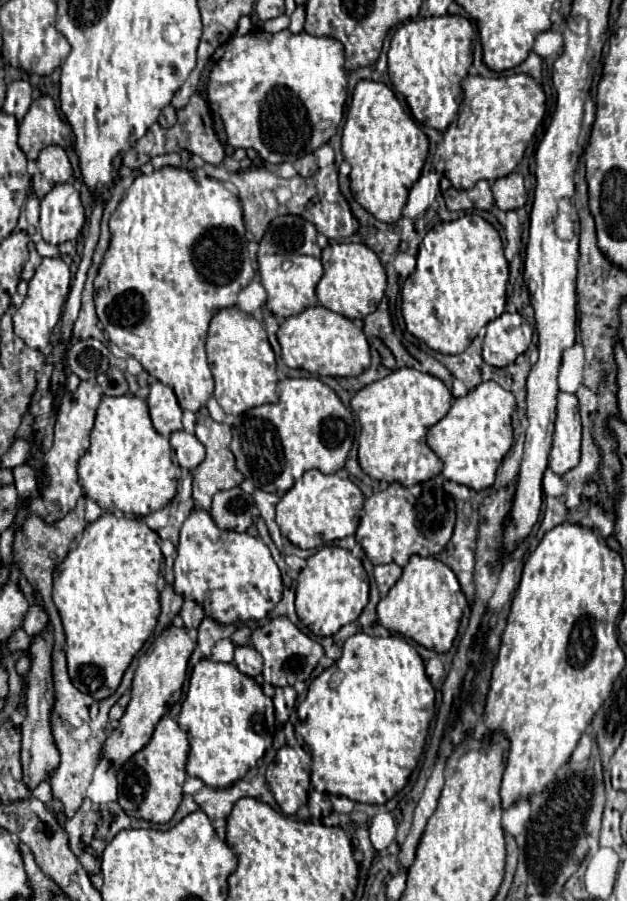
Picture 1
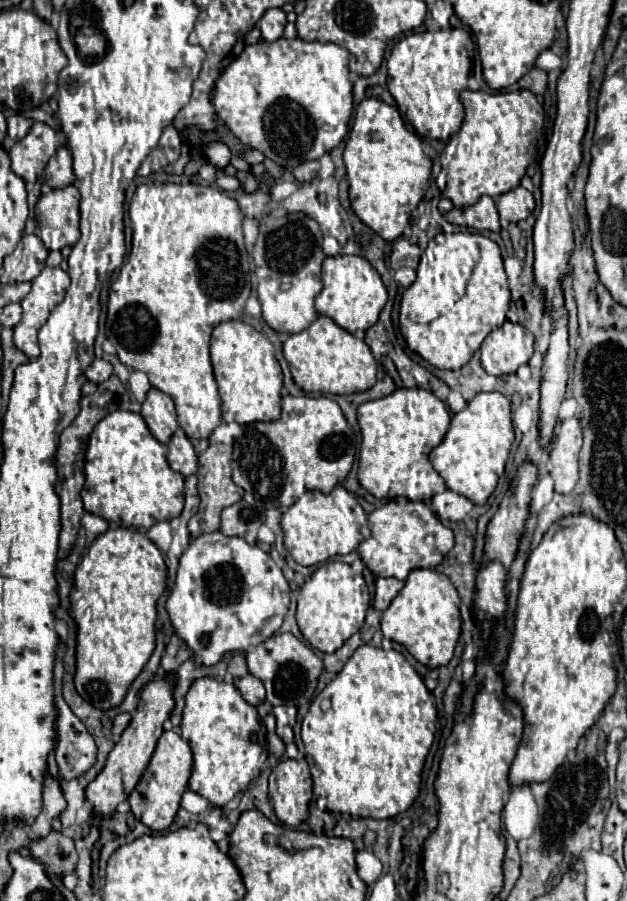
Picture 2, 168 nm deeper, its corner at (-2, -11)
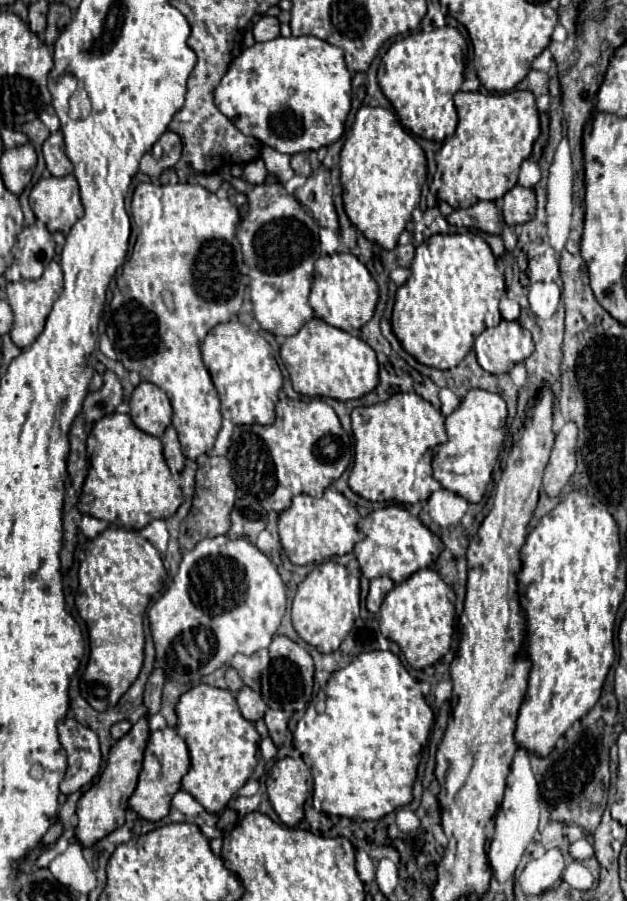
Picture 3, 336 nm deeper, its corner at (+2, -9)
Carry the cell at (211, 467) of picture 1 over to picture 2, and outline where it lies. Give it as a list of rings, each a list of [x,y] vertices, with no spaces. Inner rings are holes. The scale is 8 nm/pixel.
[[[211,444],[201,456],[199,456],[199,470],[197,470],[197,478],[199,478],[199,496],[201,496],[201,504],[197,514],[189,520],[189,534],[191,538],[197,538],[201,534],[207,532],[215,532],[221,526],[221,510],[227,506],[233,506],[235,502],[239,502],[243,498],[243,488],[239,488],[233,480],[231,480],[231,446],[225,444]]]

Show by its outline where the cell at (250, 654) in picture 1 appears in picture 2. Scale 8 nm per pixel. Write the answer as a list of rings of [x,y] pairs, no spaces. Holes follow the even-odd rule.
[[[247,674],[245,678],[239,678],[235,684],[237,684],[241,696],[243,696],[251,706],[257,708],[261,702],[265,702],[265,688],[263,688],[263,684],[259,684],[259,680],[255,680],[255,676]]]

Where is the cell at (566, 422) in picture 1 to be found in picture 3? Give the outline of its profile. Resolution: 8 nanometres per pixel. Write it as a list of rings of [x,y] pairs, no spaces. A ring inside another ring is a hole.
[[[567,422],[555,436],[551,460],[547,464],[543,478],[543,488],[551,498],[561,494],[561,490],[575,472],[575,444],[577,444],[577,426],[575,422]]]

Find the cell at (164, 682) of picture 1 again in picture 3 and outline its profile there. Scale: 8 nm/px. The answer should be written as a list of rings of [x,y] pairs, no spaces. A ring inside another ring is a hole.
[[[143,714],[133,724],[133,728],[111,746],[109,760],[107,760],[105,770],[101,772],[97,784],[91,786],[87,792],[83,792],[83,796],[79,798],[79,802],[77,802],[79,824],[75,828],[75,836],[83,846],[93,846],[97,840],[101,840],[103,836],[107,836],[109,832],[113,832],[115,828],[119,828],[125,822],[127,800],[135,792],[135,786],[137,786],[147,738],[149,738],[149,720],[147,720],[147,714]]]

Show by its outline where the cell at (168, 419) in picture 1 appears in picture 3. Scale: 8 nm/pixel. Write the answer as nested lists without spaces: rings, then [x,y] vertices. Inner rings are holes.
[[[141,382],[131,396],[131,418],[135,426],[151,436],[161,436],[171,424],[171,404],[167,394],[149,382]]]

